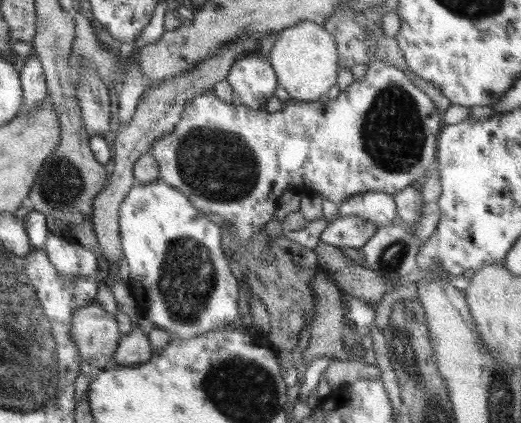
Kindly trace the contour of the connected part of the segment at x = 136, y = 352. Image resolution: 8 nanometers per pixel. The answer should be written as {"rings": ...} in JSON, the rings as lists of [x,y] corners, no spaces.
{"rings":[[[132,329],[128,335],[122,337],[112,360],[115,366],[136,366],[147,363],[154,355],[149,337],[143,331]]]}

